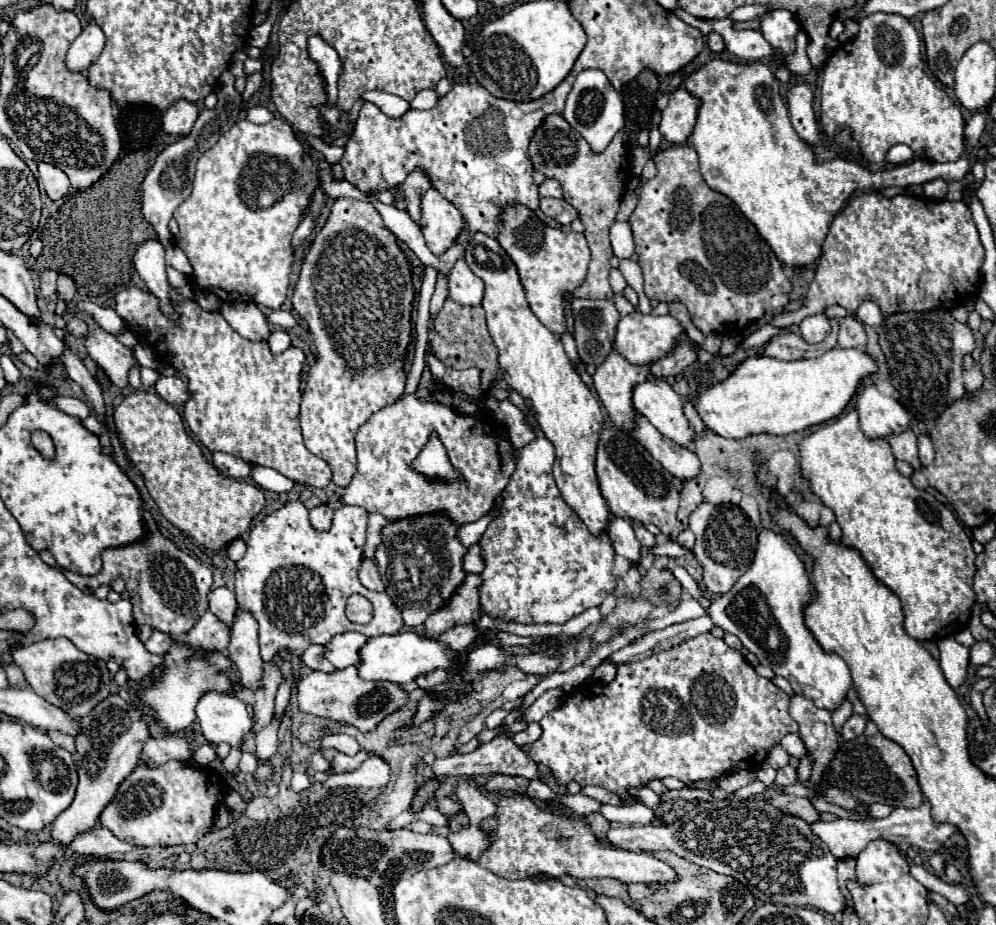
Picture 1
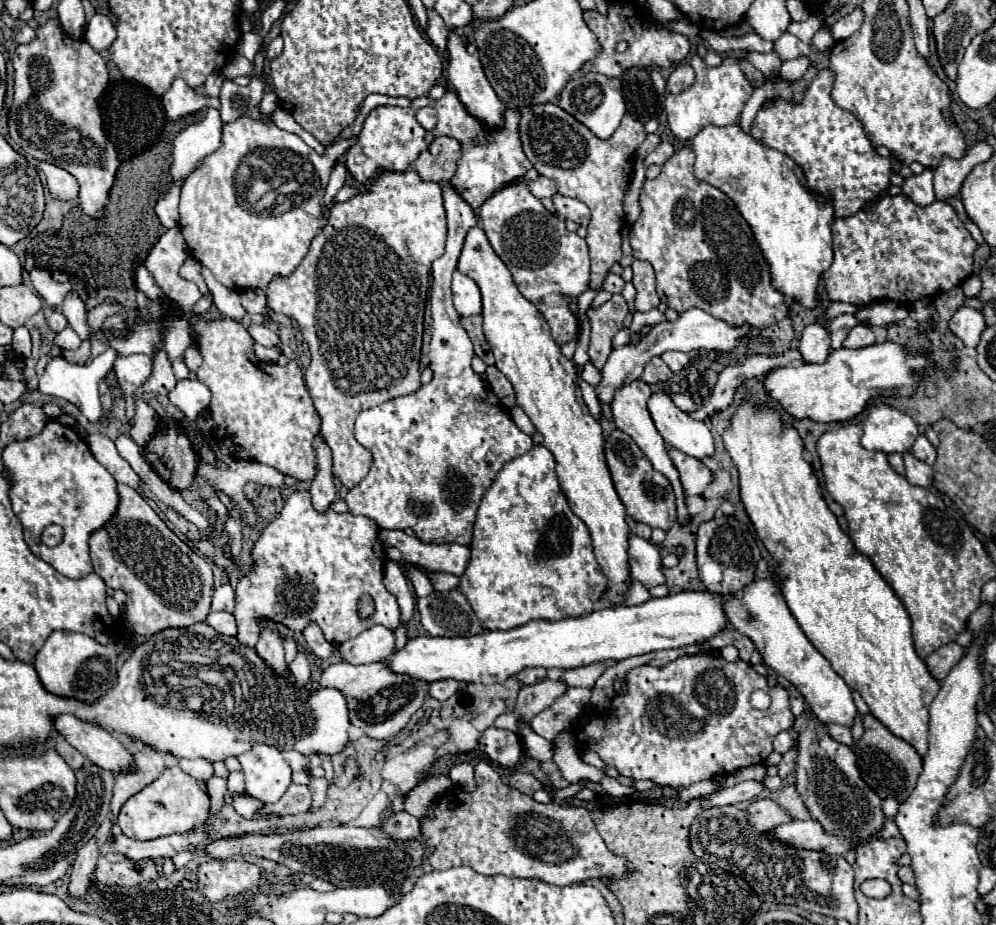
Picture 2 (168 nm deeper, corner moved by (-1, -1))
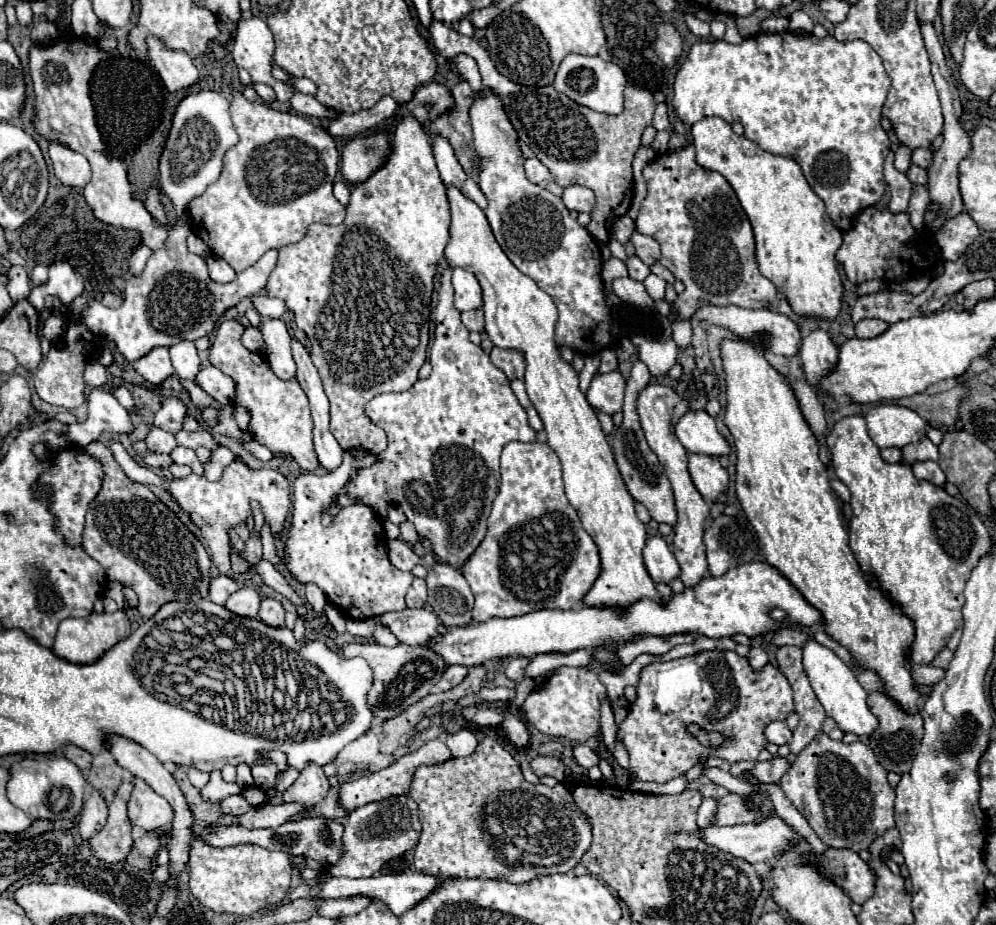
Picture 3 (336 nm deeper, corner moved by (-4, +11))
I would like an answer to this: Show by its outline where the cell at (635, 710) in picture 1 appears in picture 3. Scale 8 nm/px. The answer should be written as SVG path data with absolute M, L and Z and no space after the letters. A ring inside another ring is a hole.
M711 650L699 652L693 656L677 658L671 662L655 662L643 668L639 674L637 700L629 706L627 718L621 722L617 730L617 738L623 742L629 752L631 774L643 782L659 782L665 784L671 778L677 778L707 760L709 756L719 756L727 762L739 760L757 760L757 754L763 750L763 730L767 724L775 720L785 720L793 712L791 686L787 678L773 664L765 664L759 672L749 666L749 660L739 656L737 652ZM687 726L699 726L707 732L719 732L725 742L721 746L703 746L695 736L687 732Z

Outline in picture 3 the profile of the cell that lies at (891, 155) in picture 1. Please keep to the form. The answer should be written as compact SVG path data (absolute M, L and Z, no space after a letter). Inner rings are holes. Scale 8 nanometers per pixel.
M755 34L741 44L697 42L673 84L673 108L683 124L695 124L703 116L719 116L727 122L741 120L745 136L763 150L795 158L819 198L823 198L829 218L839 230L849 230L853 216L881 200L885 192L883 164L890 152L889 136L881 128L881 106L891 80L879 54L863 40L837 42L833 36L817 40L813 34Z

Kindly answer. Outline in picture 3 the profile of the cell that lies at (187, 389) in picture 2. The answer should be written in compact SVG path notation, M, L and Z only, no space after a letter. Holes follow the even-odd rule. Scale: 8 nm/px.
M207 366L203 368L195 382L215 400L219 400L221 404L231 404L235 398L235 384L229 376L225 376L221 370L217 370L215 366Z

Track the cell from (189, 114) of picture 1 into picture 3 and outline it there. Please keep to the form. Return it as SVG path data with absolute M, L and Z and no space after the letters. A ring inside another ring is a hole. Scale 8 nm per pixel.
M147 38L147 44L151 64L169 92L179 92L183 88L189 88L191 84L197 84L198 70L189 54L185 54L183 50L169 50L157 38Z

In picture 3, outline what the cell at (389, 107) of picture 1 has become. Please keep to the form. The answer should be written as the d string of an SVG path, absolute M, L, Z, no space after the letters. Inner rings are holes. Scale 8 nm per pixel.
M235 92L231 100L231 120L239 134L239 142L225 152L219 180L209 184L201 196L191 200L189 216L193 232L207 242L211 252L223 258L235 272L243 272L267 250L279 250L281 246L303 240L307 228L315 222L341 224L345 218L345 206L339 204L331 192L339 164L339 150L335 140L327 138L327 130L313 126L301 114L285 114L267 108L265 104L249 102L239 92Z

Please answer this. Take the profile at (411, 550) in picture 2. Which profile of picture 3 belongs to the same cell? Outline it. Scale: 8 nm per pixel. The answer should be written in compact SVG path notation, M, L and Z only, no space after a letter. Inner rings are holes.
M403 522L403 524L401 524L401 538L403 538L403 542L407 542L407 544L411 544L411 546L415 546L415 544L421 542L421 538L419 538L419 534L415 532L415 526L413 526L411 522Z

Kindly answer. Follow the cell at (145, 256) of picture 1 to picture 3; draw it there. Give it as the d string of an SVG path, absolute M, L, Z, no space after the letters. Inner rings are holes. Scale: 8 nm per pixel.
M181 340L179 344L173 344L169 348L169 354L171 354L175 374L179 378L193 380L197 376L197 372L199 372L199 356L197 356L195 344L191 340Z

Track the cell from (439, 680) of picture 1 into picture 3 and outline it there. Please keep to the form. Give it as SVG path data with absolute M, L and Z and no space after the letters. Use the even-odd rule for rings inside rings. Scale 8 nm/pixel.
M447 666L447 672L443 672L443 680L439 680L437 688L439 690L451 690L453 686L457 686L467 674L467 668L465 666Z

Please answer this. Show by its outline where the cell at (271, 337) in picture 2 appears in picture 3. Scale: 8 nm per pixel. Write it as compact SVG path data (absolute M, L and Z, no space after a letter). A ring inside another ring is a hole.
M263 318L261 332L267 344L267 360L271 364L271 370L283 380L295 378L295 362L291 358L291 336L285 322Z

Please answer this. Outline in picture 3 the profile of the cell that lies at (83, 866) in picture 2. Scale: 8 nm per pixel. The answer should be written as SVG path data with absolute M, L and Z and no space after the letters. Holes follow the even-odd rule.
M91 790L81 812L79 820L79 834L83 840L89 840L95 836L95 832L101 832L103 824L107 822L107 806L97 790Z

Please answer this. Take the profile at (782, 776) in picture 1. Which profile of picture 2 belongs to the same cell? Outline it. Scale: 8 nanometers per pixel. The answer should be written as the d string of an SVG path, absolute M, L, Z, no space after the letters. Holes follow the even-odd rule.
M796 748L788 750L788 752L782 756L782 760L780 760L780 764L778 764L778 776L780 776L780 778L786 778L788 774L794 772L796 756L798 756L798 750L796 750Z

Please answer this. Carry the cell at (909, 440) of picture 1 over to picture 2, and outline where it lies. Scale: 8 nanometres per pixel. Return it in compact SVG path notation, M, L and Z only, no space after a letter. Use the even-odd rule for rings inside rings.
M910 452L904 454L904 464L906 464L906 480L914 486L928 488L932 484L932 468L920 460L916 460Z

